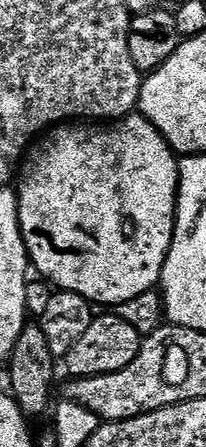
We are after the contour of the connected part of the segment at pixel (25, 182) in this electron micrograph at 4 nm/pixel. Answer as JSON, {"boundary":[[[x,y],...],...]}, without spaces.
{"boundary":[[[143,115],[97,125],[61,123],[47,130],[26,154],[18,177],[18,196],[20,230],[31,264],[57,290],[82,295],[96,307],[115,307],[160,285],[176,230],[180,161]]]}

